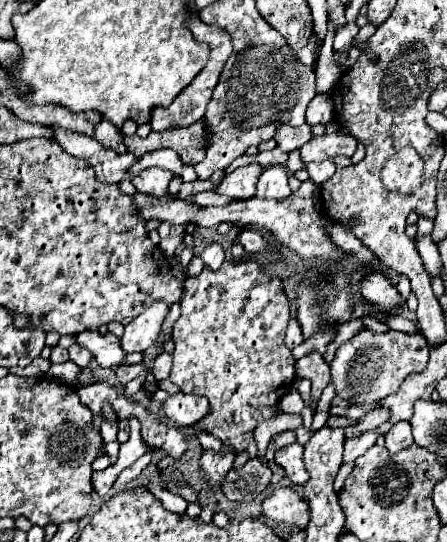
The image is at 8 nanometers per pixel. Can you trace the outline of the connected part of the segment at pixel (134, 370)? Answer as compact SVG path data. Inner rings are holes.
M137 363L137 365L121 365L117 367L117 381L121 385L127 385L131 379L135 379L139 373L143 371L143 363Z

